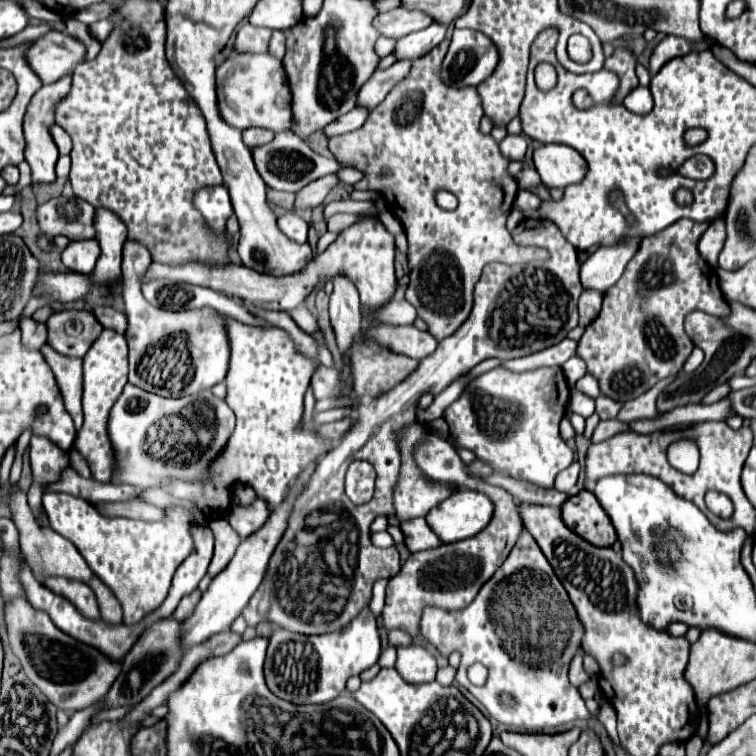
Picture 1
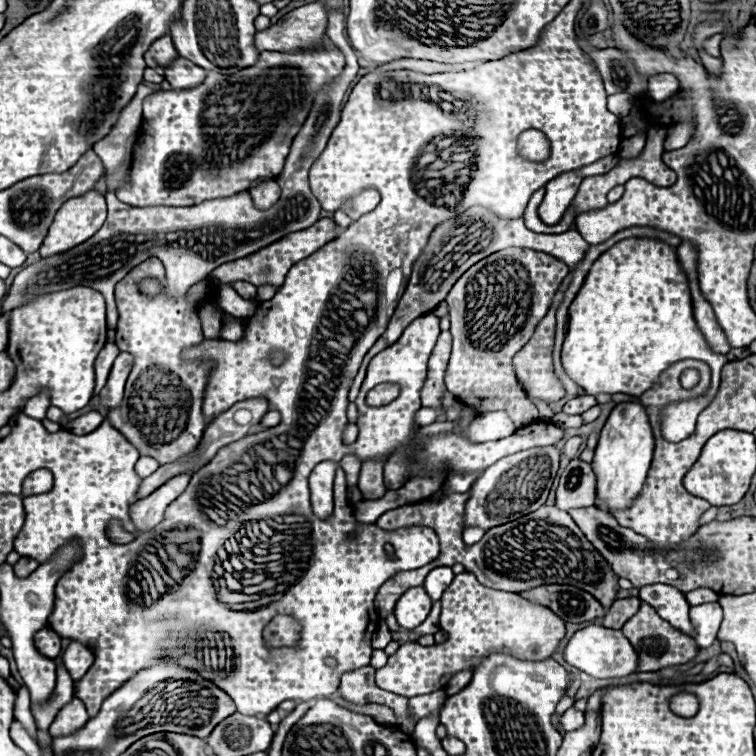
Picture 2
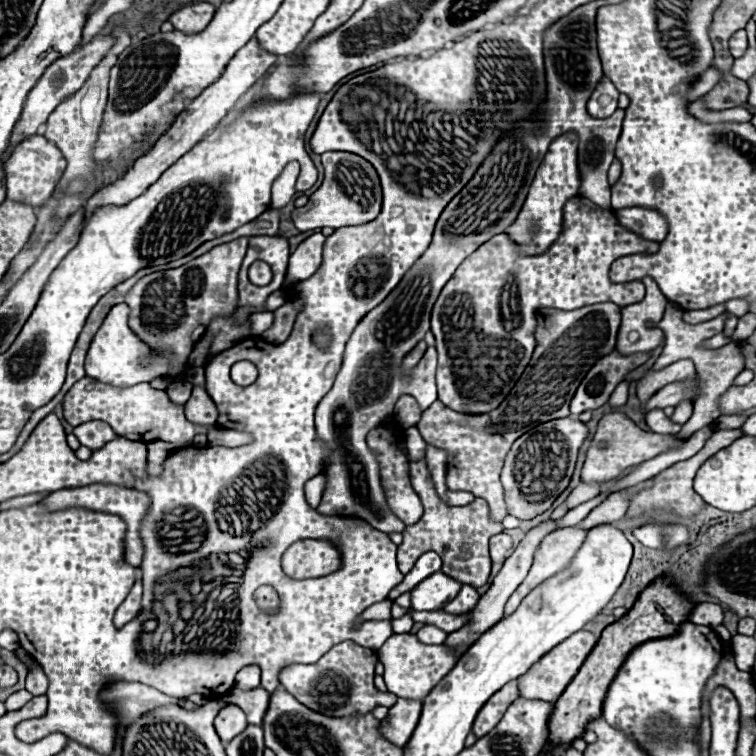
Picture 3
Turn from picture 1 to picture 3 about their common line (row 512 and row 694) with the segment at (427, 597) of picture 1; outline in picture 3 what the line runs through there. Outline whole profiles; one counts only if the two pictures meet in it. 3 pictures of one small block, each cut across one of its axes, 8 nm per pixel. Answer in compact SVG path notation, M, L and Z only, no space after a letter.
M518 680L506 684L504 688L500 688L478 712L476 720L474 720L474 728L472 732L476 734L476 738L482 738L484 734L488 734L492 728L496 728L496 724L502 720L506 708L518 698Z

